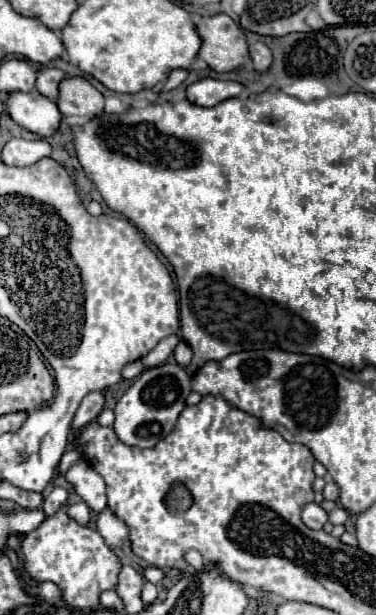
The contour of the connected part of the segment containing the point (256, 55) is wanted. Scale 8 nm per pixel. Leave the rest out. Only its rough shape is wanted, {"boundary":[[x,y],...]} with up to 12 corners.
{"boundary":[[261,42],[251,44],[257,72],[267,72],[273,64],[273,54]]}

